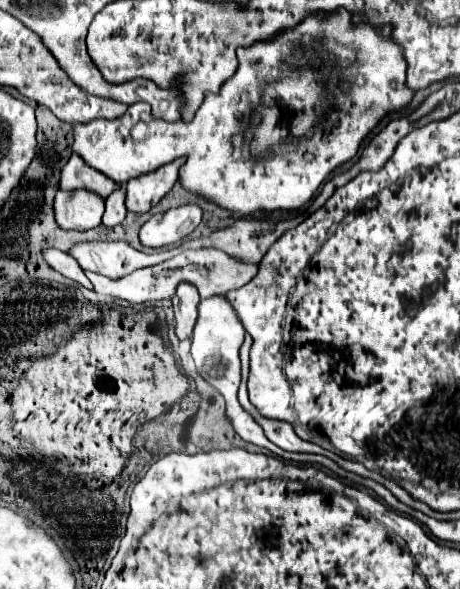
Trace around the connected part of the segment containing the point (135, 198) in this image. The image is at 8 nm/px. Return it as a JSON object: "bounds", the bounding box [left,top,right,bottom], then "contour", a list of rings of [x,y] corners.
{"bounds":[126,159,186,213],"contour":[[[176,159],[168,165],[158,167],[156,171],[144,173],[126,183],[126,207],[134,213],[150,211],[176,183],[178,171],[186,159]]]}

